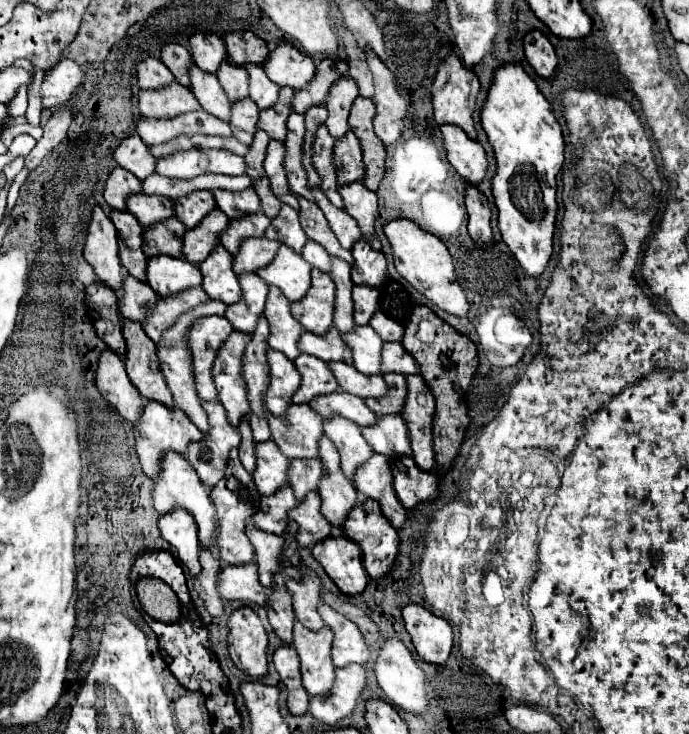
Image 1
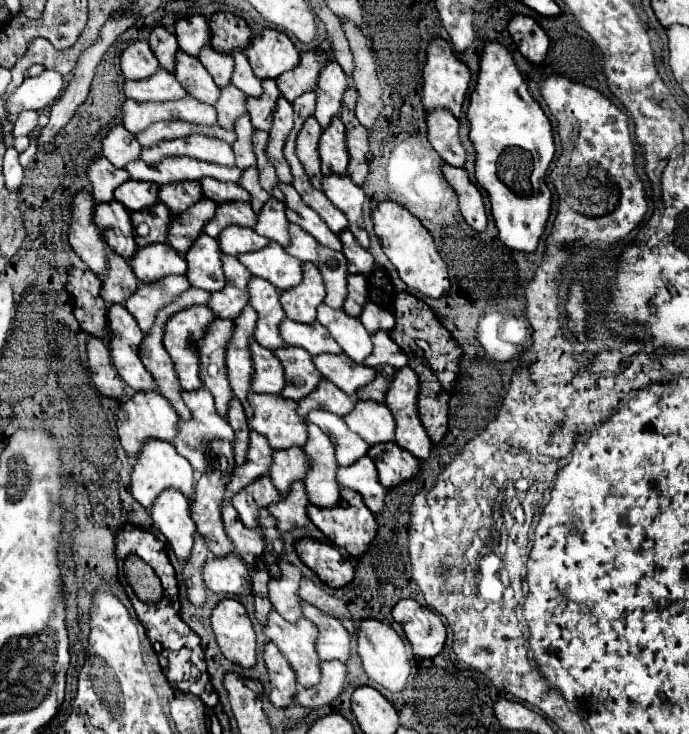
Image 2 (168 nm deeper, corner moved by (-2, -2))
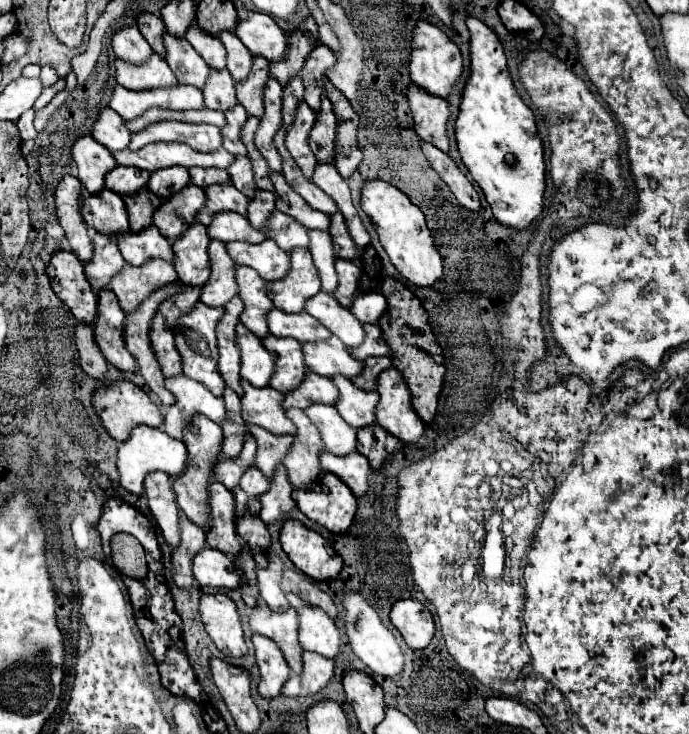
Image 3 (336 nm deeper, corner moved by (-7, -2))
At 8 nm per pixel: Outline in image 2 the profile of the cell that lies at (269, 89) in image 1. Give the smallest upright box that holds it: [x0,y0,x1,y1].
[233,51,263,97]

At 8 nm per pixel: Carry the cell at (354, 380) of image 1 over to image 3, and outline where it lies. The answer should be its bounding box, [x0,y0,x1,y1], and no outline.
[302,337,364,379]

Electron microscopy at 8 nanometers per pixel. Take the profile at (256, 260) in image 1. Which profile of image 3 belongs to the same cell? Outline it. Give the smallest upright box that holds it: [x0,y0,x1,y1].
[208,211,266,243]

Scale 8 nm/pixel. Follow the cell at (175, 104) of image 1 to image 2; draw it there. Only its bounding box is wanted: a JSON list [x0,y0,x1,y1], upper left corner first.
[123,69,187,101]

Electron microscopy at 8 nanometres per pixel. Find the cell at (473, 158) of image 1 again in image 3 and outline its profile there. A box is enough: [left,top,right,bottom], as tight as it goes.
[408,85,450,153]

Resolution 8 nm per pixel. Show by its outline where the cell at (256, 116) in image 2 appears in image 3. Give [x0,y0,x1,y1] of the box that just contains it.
[236,57,270,117]

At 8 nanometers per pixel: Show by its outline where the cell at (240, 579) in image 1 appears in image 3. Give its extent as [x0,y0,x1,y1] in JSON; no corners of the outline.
[194,549,242,589]

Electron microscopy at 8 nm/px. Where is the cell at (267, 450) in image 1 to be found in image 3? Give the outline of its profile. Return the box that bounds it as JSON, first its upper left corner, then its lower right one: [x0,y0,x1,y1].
[214,435,256,489]

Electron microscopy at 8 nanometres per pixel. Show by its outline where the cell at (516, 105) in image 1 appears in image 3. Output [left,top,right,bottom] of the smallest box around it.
[454,17,546,231]

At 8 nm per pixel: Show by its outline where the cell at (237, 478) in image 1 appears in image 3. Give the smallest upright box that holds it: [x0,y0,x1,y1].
[174,415,222,533]

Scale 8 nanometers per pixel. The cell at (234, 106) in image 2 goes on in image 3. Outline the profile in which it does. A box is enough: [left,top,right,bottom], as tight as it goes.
[202,69,238,113]

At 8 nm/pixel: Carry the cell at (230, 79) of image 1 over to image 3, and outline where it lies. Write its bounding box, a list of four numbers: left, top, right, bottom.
[186,25,226,71]

